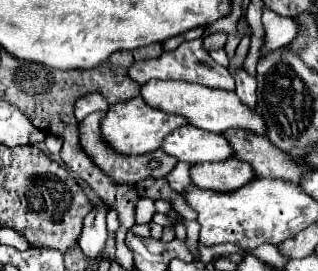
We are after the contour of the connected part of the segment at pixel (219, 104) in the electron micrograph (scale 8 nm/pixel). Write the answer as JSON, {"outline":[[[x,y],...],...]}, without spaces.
{"outline":[[[153,80],[153,82],[147,82],[145,86],[141,86],[141,96],[145,98],[145,102],[149,106],[155,106],[155,108],[165,110],[169,114],[181,114],[189,120],[189,124],[193,124],[201,130],[207,130],[207,132],[223,134],[229,128],[241,128],[241,130],[249,130],[249,132],[255,132],[259,136],[265,136],[265,122],[259,116],[259,112],[245,106],[237,98],[235,92],[215,90],[215,88],[207,88],[201,84],[189,84],[189,82]]]}

